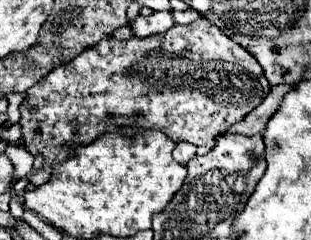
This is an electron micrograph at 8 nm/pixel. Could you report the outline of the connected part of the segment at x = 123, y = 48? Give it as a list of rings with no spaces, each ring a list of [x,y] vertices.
[[[206,18],[186,26],[176,24],[164,32],[164,36],[156,34],[152,38],[130,40],[108,38],[80,54],[80,58],[74,58],[68,66],[56,66],[52,74],[42,78],[26,92],[28,98],[20,106],[22,136],[28,152],[34,158],[44,158],[42,168],[30,170],[26,180],[32,186],[42,186],[52,174],[52,166],[56,162],[64,162],[64,158],[70,158],[76,146],[92,144],[94,138],[116,130],[122,130],[122,134],[128,134],[130,138],[138,134],[138,128],[160,130],[174,142],[190,142],[212,150],[216,142],[214,138],[226,132],[232,124],[244,120],[268,96],[268,92],[270,84],[256,58],[244,52],[236,42],[230,42],[228,36],[220,28],[206,22]]]

